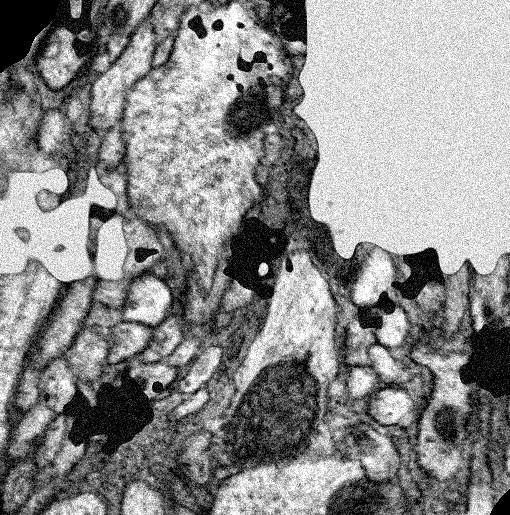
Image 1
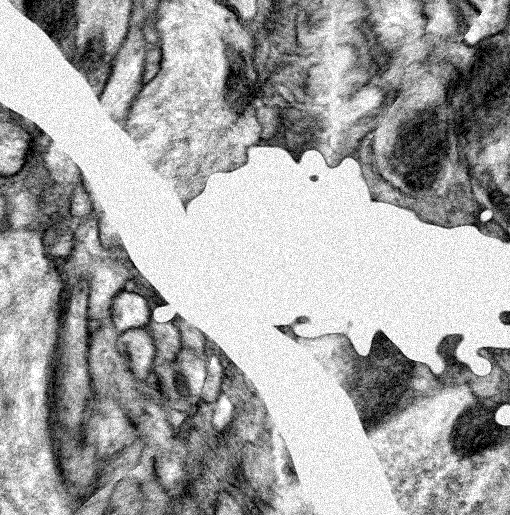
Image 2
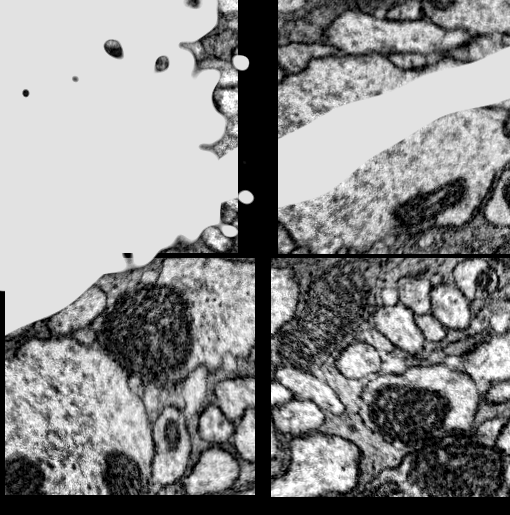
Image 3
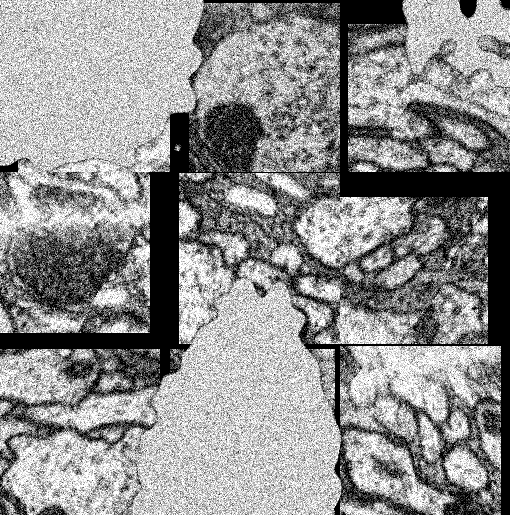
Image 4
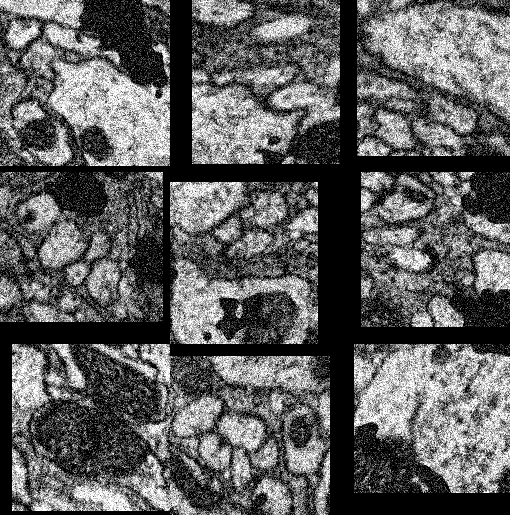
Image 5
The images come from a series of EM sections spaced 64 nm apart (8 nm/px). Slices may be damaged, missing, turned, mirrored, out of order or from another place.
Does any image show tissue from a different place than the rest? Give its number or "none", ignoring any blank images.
none

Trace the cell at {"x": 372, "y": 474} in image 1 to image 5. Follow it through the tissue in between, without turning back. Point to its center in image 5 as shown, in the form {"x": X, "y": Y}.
{"x": 304, "y": 452}

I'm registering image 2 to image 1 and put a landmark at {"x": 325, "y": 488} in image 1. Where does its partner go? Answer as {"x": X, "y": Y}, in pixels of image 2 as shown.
{"x": 442, "y": 426}

